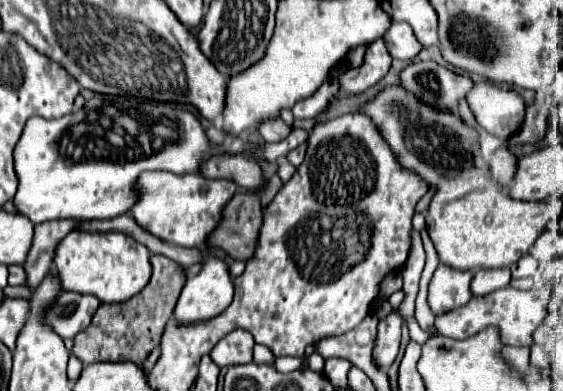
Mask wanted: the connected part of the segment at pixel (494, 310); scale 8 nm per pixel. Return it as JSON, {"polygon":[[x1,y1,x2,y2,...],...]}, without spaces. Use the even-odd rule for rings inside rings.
{"polygon":[[506,286,486,296,472,298,466,306,458,310,436,316,436,328,440,328,440,334,446,338,464,340,464,338,476,336,480,330,494,326,500,332,500,340,504,346,528,346,530,348,534,344,532,334,540,324,544,324,544,318,546,318,546,300,542,292,516,290,512,286]]}

